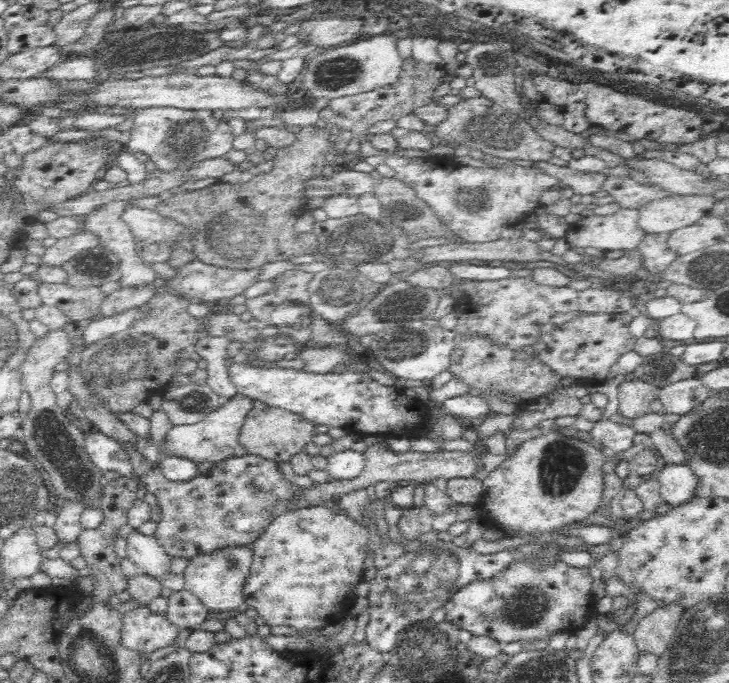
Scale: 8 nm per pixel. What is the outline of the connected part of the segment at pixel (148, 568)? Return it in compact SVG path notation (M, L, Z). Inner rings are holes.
M137 530L127 536L127 558L135 564L140 573L156 582L163 583L170 578L173 556L170 556L155 535L144 535Z

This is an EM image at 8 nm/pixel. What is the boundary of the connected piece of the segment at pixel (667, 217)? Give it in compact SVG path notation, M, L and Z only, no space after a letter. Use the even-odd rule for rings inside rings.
M678 196L652 202L639 210L639 226L646 234L670 233L689 227L712 211L712 196Z

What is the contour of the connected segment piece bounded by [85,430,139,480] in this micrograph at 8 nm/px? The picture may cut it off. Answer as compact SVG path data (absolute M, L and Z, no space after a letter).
M100 430L86 431L85 449L90 459L103 472L116 471L120 476L133 480L136 479L136 474L139 474L125 448L116 439L106 436Z

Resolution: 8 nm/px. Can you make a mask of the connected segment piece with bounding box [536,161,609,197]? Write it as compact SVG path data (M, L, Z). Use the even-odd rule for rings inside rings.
M547 161L536 162L538 167L542 167L547 174L552 174L559 178L560 185L571 187L575 194L586 197L594 195L596 192L605 191L605 185L609 180L609 175L604 176L598 173L580 173L571 170L570 167L562 167L550 164Z

